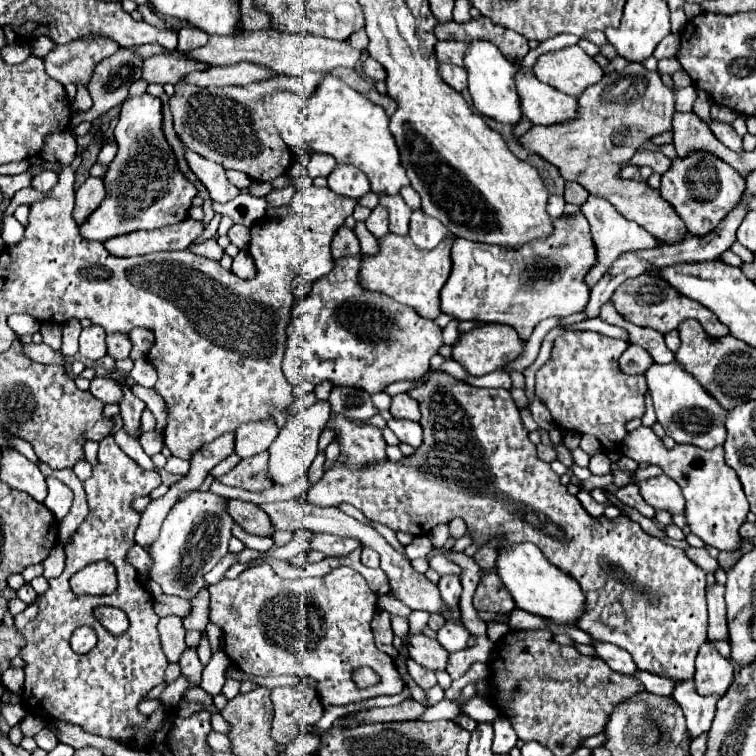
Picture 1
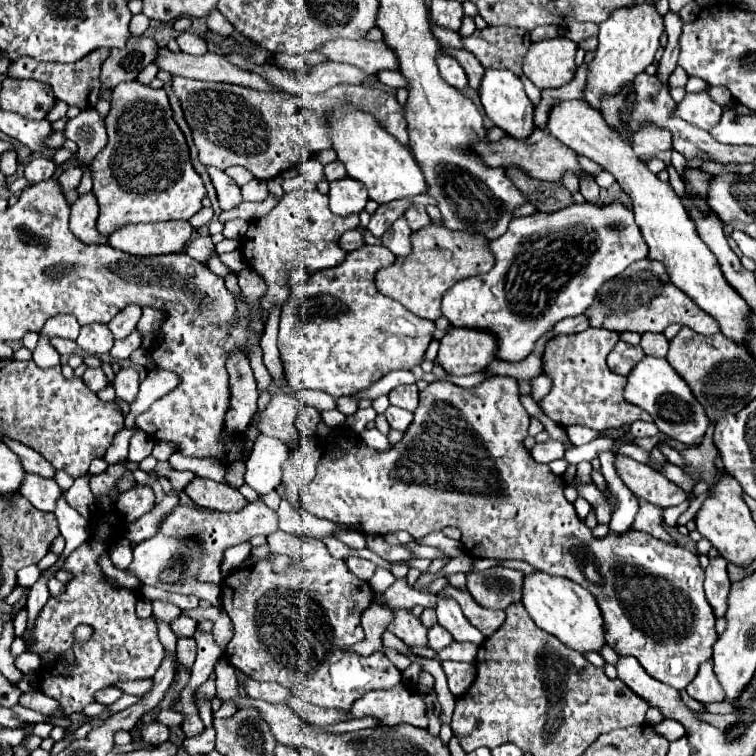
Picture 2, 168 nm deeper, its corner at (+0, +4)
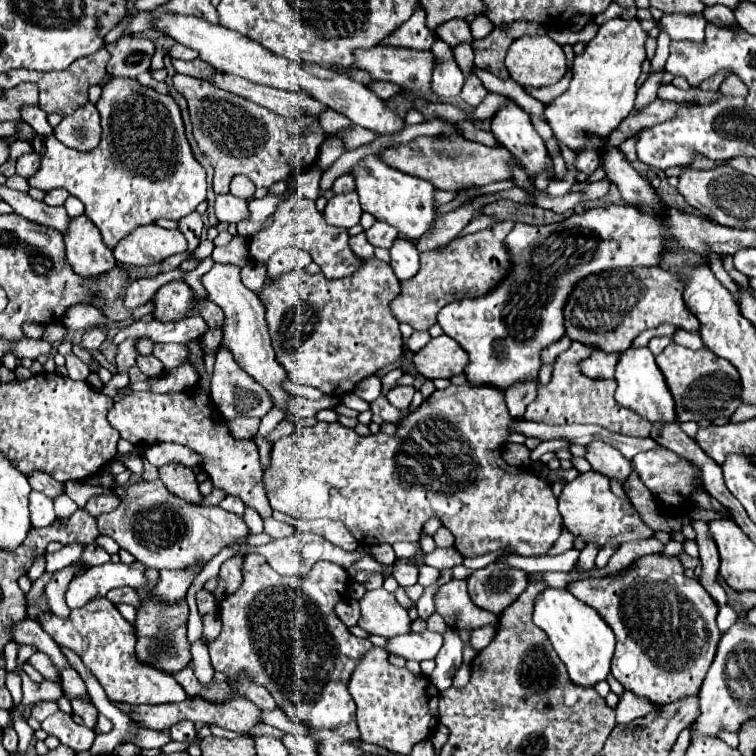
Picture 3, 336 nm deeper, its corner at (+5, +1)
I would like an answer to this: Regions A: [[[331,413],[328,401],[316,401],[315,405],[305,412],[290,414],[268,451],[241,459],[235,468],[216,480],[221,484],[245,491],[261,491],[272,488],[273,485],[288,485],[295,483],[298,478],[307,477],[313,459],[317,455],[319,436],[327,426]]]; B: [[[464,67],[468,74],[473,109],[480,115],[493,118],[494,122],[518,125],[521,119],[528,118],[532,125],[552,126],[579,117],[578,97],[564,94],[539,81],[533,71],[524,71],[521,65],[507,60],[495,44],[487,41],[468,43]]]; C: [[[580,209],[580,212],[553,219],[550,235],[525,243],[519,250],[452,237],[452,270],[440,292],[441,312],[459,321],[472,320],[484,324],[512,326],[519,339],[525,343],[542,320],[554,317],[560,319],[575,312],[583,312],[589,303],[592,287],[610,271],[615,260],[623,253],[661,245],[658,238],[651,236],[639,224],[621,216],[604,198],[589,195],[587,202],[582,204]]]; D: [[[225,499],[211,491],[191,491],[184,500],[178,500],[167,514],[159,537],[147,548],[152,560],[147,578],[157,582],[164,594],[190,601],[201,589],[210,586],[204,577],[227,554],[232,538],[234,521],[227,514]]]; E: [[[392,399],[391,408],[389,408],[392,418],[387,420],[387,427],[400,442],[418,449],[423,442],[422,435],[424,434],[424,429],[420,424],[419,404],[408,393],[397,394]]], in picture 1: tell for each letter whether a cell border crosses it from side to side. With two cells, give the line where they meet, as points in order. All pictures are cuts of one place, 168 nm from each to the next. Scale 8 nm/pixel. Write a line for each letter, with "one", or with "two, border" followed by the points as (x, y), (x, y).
A: two, border (268, 451), (265, 477), (273, 484)
B: two, border (518, 65), (514, 76), (514, 84), (518, 93), (521, 113), (524, 117)
C: two, border (580, 212), (587, 220), (595, 247), (595, 262), (585, 277), (585, 281), (591, 287)
D: one
E: two, border (392, 417), (406, 419), (419, 421)

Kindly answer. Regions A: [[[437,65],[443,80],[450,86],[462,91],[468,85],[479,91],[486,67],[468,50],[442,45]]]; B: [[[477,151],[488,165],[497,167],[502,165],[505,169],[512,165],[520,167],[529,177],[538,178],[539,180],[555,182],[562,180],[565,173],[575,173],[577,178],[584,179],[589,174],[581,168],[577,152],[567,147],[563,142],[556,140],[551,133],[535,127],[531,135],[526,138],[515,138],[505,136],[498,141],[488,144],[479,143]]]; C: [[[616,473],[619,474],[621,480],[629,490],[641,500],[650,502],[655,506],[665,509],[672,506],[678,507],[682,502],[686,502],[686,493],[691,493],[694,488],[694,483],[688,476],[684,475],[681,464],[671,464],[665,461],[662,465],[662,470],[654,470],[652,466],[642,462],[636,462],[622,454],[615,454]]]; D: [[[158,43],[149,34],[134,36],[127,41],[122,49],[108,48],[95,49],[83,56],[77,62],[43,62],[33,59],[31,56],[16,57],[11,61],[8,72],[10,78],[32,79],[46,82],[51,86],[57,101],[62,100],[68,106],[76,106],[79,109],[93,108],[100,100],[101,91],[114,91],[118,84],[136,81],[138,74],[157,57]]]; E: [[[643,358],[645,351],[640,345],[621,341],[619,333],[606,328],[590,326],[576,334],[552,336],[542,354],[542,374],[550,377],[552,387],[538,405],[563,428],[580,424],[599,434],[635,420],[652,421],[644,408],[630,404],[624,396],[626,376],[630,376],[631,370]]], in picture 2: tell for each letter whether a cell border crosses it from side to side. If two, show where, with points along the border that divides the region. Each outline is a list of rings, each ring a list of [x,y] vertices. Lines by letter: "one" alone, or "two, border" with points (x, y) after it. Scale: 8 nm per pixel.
A: two, border (440, 52), (450, 55), (459, 64), (466, 74), (468, 84)
B: one
C: two, border (659, 472), (673, 481), (686, 492)
D: two, border (110, 51), (100, 65), (98, 75), (100, 91)
E: two, border (620, 339), (606, 356), (606, 363), (612, 371), (625, 377)

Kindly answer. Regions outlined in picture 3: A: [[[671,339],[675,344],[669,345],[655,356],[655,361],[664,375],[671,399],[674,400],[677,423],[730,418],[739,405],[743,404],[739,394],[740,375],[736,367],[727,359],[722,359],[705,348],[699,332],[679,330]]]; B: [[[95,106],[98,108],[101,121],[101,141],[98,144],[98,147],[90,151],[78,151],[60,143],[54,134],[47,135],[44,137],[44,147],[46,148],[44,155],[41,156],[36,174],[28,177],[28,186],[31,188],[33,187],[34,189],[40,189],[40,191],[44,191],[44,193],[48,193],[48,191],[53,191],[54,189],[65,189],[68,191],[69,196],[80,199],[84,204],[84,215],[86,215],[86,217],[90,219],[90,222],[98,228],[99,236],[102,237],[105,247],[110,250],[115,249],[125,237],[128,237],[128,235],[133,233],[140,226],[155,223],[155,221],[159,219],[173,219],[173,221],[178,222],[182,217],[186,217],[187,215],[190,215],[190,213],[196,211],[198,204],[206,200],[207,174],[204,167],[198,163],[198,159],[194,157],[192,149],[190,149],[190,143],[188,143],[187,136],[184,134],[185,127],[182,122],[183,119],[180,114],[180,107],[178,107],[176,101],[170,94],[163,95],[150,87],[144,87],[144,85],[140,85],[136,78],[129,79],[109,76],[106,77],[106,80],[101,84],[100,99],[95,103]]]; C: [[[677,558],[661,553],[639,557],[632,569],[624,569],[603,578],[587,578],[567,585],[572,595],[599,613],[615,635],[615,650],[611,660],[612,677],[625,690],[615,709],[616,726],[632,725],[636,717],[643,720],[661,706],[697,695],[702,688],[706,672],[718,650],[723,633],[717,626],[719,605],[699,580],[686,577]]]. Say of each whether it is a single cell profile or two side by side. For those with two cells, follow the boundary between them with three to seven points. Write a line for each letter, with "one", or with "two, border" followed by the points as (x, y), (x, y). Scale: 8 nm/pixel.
A: two, border (675, 344), (682, 344), (693, 349), (704, 348)
B: one
C: two, border (624, 690), (628, 690), (644, 698), (652, 705), (659, 707)

